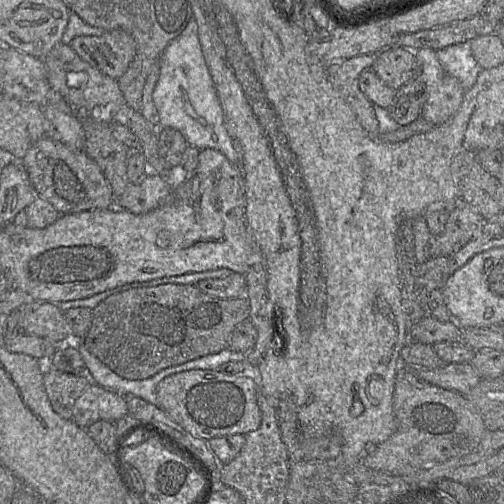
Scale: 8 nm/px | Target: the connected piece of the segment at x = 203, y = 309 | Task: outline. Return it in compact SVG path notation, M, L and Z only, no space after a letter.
M162 284L110 295L92 311L91 327L82 340L85 348L118 376L127 380L143 380L168 367L229 348L234 328L249 318L250 304L246 296L232 299L210 296L200 291L196 284Z

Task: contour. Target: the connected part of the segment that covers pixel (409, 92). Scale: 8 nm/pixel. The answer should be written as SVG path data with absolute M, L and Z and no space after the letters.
M412 79L396 90L394 100L387 110L397 124L405 126L420 116L424 102L424 84Z

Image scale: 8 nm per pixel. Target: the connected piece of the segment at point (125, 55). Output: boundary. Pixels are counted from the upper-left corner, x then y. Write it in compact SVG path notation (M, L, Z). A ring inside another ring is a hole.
M123 30L105 31L100 36L77 36L69 45L82 60L116 80L126 72L136 53L133 37Z

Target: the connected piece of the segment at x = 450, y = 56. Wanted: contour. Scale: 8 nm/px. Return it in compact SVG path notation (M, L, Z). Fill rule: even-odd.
M470 40L436 50L436 54L444 71L455 77L465 91L483 70L472 55Z

